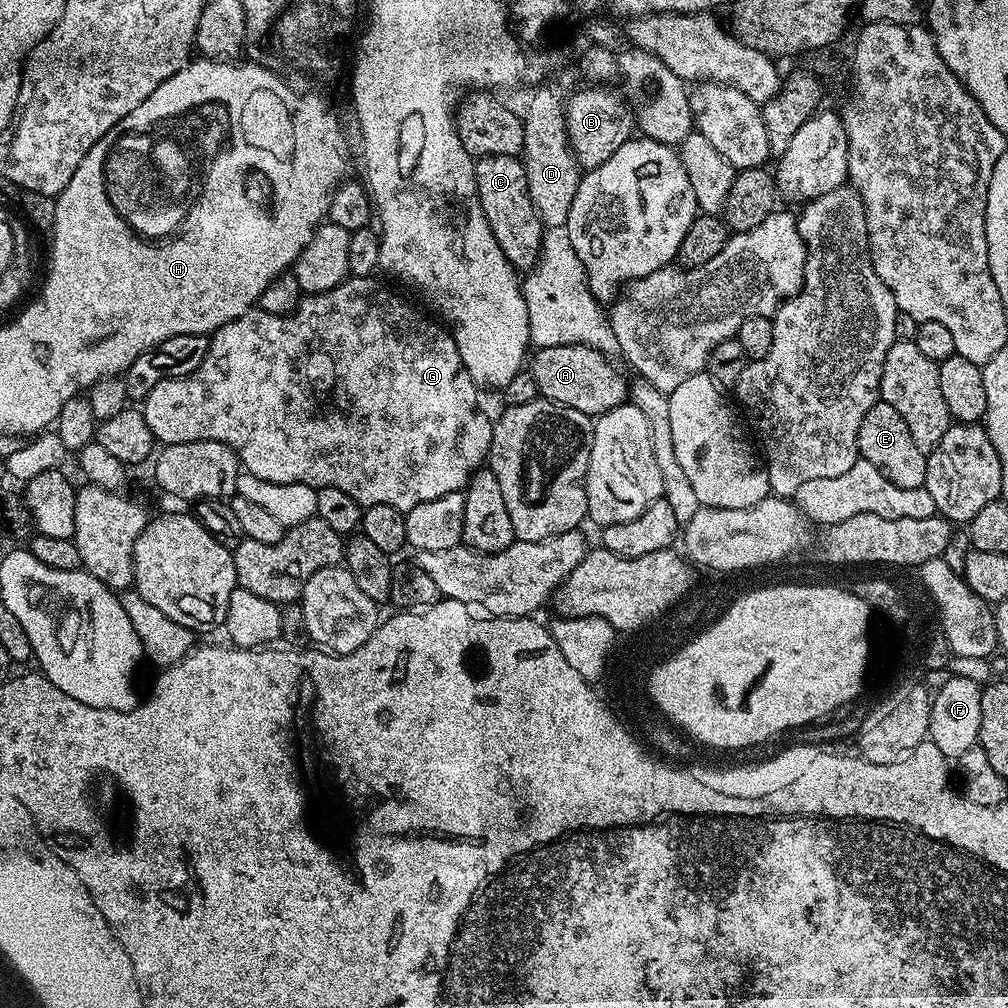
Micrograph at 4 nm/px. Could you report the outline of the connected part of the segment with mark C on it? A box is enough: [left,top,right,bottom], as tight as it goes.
[475,156,542,270]

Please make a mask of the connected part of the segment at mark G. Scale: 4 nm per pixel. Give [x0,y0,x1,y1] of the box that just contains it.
[142,275,493,512]

